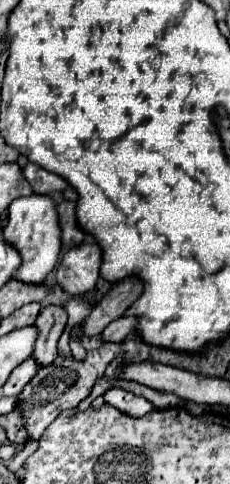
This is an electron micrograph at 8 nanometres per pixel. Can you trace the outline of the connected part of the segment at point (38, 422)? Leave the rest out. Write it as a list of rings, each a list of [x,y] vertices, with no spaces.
[[[102,343],[98,349],[88,351],[84,361],[76,361],[74,357],[64,357],[58,355],[54,363],[42,367],[38,375],[24,387],[24,391],[18,395],[18,401],[24,403],[24,417],[26,417],[26,427],[30,433],[30,439],[40,439],[46,431],[46,427],[60,415],[64,409],[76,407],[82,399],[88,397],[92,391],[96,379],[104,375],[104,369],[108,363],[120,353],[122,343]]]

